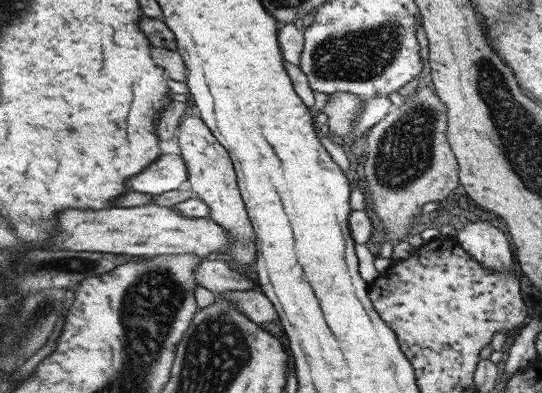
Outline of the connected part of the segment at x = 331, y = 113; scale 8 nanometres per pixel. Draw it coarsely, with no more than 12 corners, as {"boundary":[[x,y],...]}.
{"boundary":[[334,91],[322,109],[330,136],[345,137],[360,96]]}

